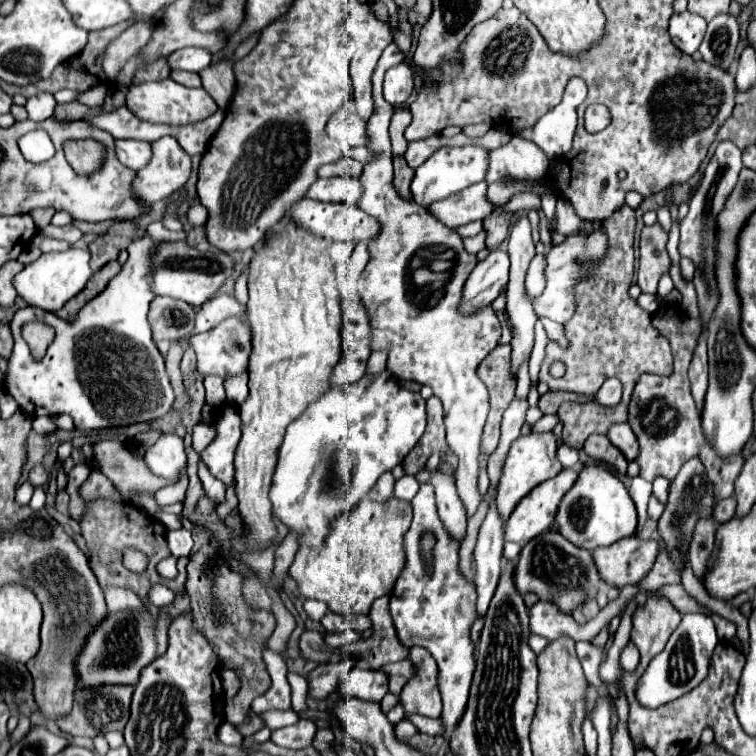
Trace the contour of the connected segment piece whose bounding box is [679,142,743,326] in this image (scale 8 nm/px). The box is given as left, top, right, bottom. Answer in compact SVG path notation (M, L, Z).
M719 142L713 158L709 160L701 186L693 194L689 202L689 214L681 222L681 240L679 240L679 254L687 256L695 262L695 278L693 284L697 288L699 296L699 310L701 310L701 320L705 326L709 324L709 318L717 306L717 282L715 282L715 216L721 212L727 196L731 194L737 176L743 168L741 162L741 150L733 142Z

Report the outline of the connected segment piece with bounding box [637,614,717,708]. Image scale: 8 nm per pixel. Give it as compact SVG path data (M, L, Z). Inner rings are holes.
M685 614L679 628L671 634L665 650L649 662L647 670L639 678L637 702L645 708L659 708L691 692L707 676L709 660L711 660L715 646L717 646L717 634L715 634L715 624L711 616Z

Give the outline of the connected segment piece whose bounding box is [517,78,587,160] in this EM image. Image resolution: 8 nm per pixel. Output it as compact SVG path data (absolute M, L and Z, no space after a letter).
M571 78L563 100L545 114L535 128L523 130L517 136L533 140L551 160L565 154L573 144L577 126L577 106L587 98L587 84L581 78Z

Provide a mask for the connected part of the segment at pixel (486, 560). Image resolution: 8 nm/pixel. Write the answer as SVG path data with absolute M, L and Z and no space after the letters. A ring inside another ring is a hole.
M495 496L489 500L487 516L479 528L477 546L473 550L475 562L475 592L477 592L477 618L485 616L487 606L493 598L493 592L501 574L503 558L503 520L497 512Z

